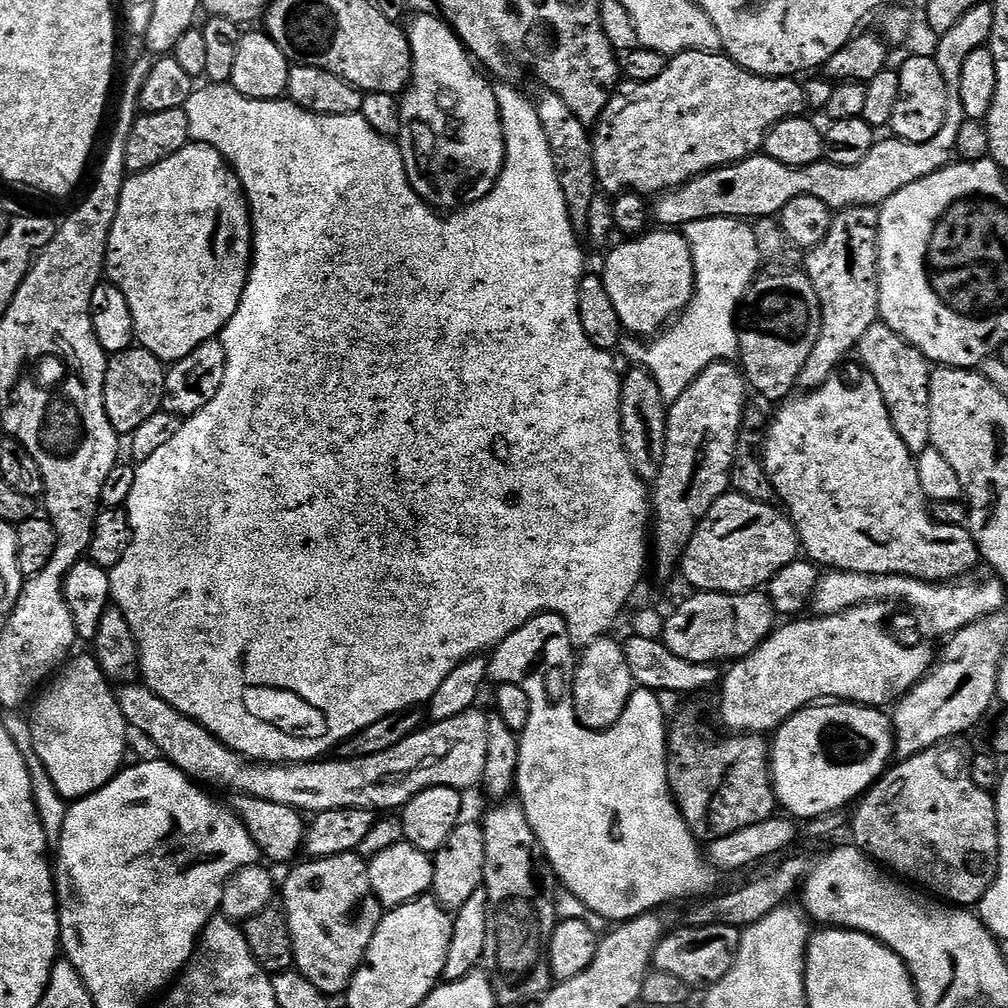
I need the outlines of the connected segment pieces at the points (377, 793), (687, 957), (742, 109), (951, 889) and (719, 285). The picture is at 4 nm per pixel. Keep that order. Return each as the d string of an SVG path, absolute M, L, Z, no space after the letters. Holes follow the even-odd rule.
M133 682L125 684L115 693L118 706L124 715L127 727L134 733L141 732L154 747L159 755L180 768L191 780L201 785L217 784L220 788L229 788L232 794L262 798L266 802L278 802L282 806L295 808L301 814L317 814L328 810L342 810L343 808L366 808L373 810L400 810L410 802L410 798L417 796L423 788L446 786L467 790L481 783L486 770L486 722L489 713L484 710L471 710L457 714L446 721L429 723L420 728L404 742L399 742L390 750L357 760L339 758L321 758L307 764L262 764L252 760L241 752L234 751L223 744L217 736L210 734L197 720L191 720L186 714L174 710L158 694L154 694L143 683Z
M711 924L705 928L687 927L680 928L677 932L669 931L665 935L654 950L652 963L655 971L674 974L693 989L703 989L705 986L716 984L734 966L740 949L741 929L721 924Z
M680 52L677 56L669 59L666 70L662 70L662 74L658 74L658 78L645 84L628 82L625 85L625 88L623 85L619 90L613 92L608 99L608 104L602 110L600 119L596 121L592 132L596 182L599 191L612 198L619 196L622 192L638 192L645 198L652 198L659 193L667 192L670 188L678 188L681 184L693 180L704 172L712 172L715 168L726 168L740 160L748 160L763 149L764 139L767 138L768 131L774 125L783 120L803 117L809 111L804 85L799 79L791 76L759 76L746 70L740 64L735 64L730 57L720 52Z
M937 746L926 750L922 754L914 754L908 760L893 763L855 805L855 808L857 808L852 820L850 816L850 828L852 824L851 843L861 852L867 852L871 859L887 869L889 873L919 886L925 893L931 894L952 906L976 906L979 905L980 900L986 894L988 887L996 880L996 872L1000 869L1000 827L998 826L998 814L996 813L996 797L991 791L980 789L974 784L974 779L971 778L969 761L966 756L964 758L958 749L952 747L956 746Z
M735 216L702 218L684 225L682 234L694 258L696 288L692 301L671 326L665 327L647 343L640 338L620 341L619 355L632 360L633 365L644 367L658 382L665 402L682 398L686 390L711 364L732 362L740 351L738 313L752 281L761 271L758 242L754 242L752 224ZM644 344L648 344L644 348Z

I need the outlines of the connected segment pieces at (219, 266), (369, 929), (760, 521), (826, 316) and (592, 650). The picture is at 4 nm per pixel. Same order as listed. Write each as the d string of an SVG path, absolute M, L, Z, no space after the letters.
M189 142L185 148L178 150L178 154L166 158L166 162L158 162L158 166L145 172L129 175L125 179L118 202L118 214L114 218L114 226L110 230L108 239L106 276L115 288L122 290L122 294L126 294L126 302L130 302L130 314L134 314L135 343L139 347L150 350L150 354L163 360L165 365L176 364L182 358L186 358L186 354L198 350L202 342L219 337L222 329L230 322L230 318L234 318L238 310L238 302L242 302L242 294L248 281L248 269L251 266L252 214L248 210L248 200L244 196L244 187L241 186L240 179L236 177L236 171L217 148Z
M355 851L334 857L309 859L306 863L308 864L297 863L297 868L284 880L282 911L288 918L292 935L296 959L294 968L306 978L310 978L310 982L314 982L314 986L318 986L318 990L322 990L325 996L335 998L339 992L340 995L347 993L348 987L352 985L354 974L360 968L366 950L380 925L382 905L370 886L368 860Z
M729 490L710 506L694 538L690 538L679 571L696 592L755 592L767 586L778 570L793 564L801 552L800 535L779 507Z
M875 207L846 208L837 211L832 217L830 234L818 246L810 249L806 256L806 274L814 286L814 294L818 294L818 302L822 310L822 330L818 342L814 342L814 350L810 350L810 358L806 358L806 366L802 366L798 384L804 392L812 392L828 381L837 371L836 368L848 355L857 351L862 334L870 330L878 322L880 314L880 251L876 245L876 232L880 229L880 213Z
M601 638L579 653L571 673L572 701L578 722L595 732L612 728L626 710L634 691L632 671L624 653L623 643L618 639Z

